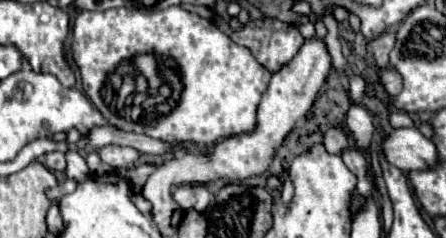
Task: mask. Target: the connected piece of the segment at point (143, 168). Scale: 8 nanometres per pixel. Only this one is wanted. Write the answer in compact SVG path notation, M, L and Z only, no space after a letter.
M137 165L137 167L133 167L133 169L129 169L127 173L125 173L125 179L131 183L131 187L133 187L133 191L139 191L143 185L145 185L145 179L151 175L155 171L155 167L153 165Z

